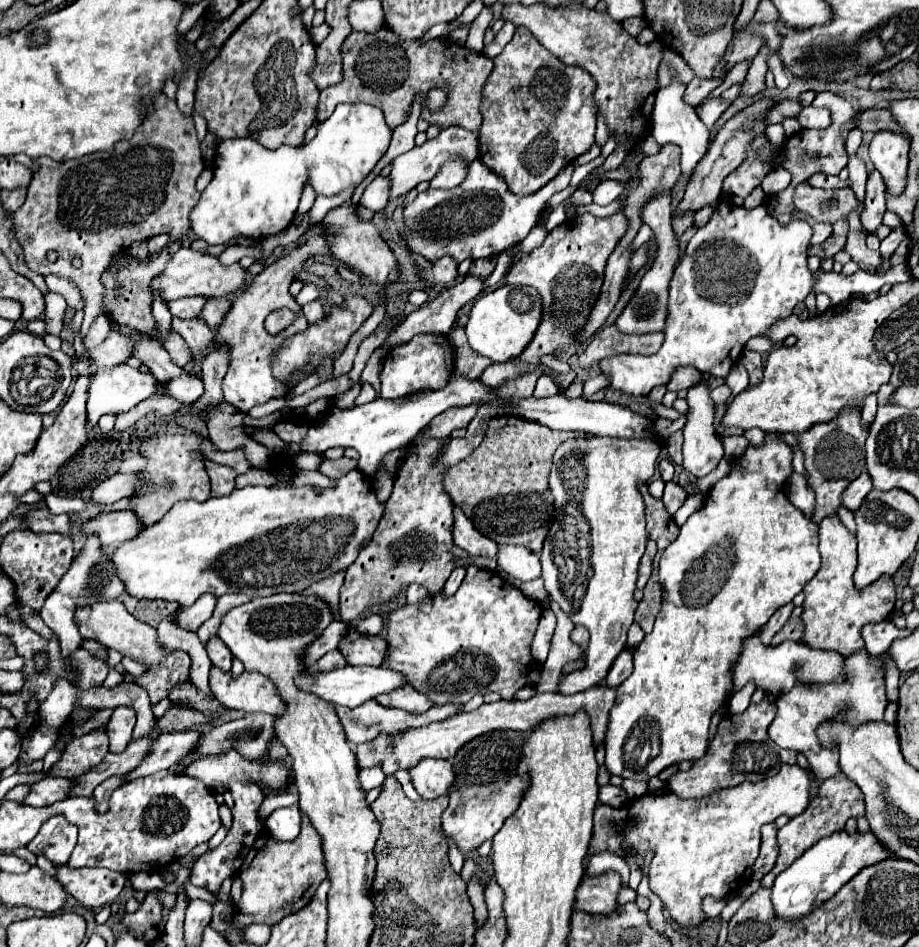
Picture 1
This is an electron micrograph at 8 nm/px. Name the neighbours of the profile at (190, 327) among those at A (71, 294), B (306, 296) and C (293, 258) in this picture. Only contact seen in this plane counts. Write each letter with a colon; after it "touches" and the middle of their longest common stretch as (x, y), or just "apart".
A: apart
B: apart
C: touches (214, 340)

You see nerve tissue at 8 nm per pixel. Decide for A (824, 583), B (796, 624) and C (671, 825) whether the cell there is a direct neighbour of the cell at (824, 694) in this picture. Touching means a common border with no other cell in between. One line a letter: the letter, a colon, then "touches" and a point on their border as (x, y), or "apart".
A: touches (855, 653)
B: apart
C: touches (814, 773)

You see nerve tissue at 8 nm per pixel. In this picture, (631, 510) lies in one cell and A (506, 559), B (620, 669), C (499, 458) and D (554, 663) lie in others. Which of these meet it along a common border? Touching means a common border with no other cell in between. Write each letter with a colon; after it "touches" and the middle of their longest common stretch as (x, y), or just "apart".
A: touches (541, 565)
B: touches (612, 664)
C: touches (551, 490)
D: touches (563, 611)

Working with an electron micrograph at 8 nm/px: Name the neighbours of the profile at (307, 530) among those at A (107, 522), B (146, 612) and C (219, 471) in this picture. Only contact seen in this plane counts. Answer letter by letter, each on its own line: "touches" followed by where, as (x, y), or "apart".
A: touches (128, 540)
B: touches (152, 598)
C: touches (225, 494)

